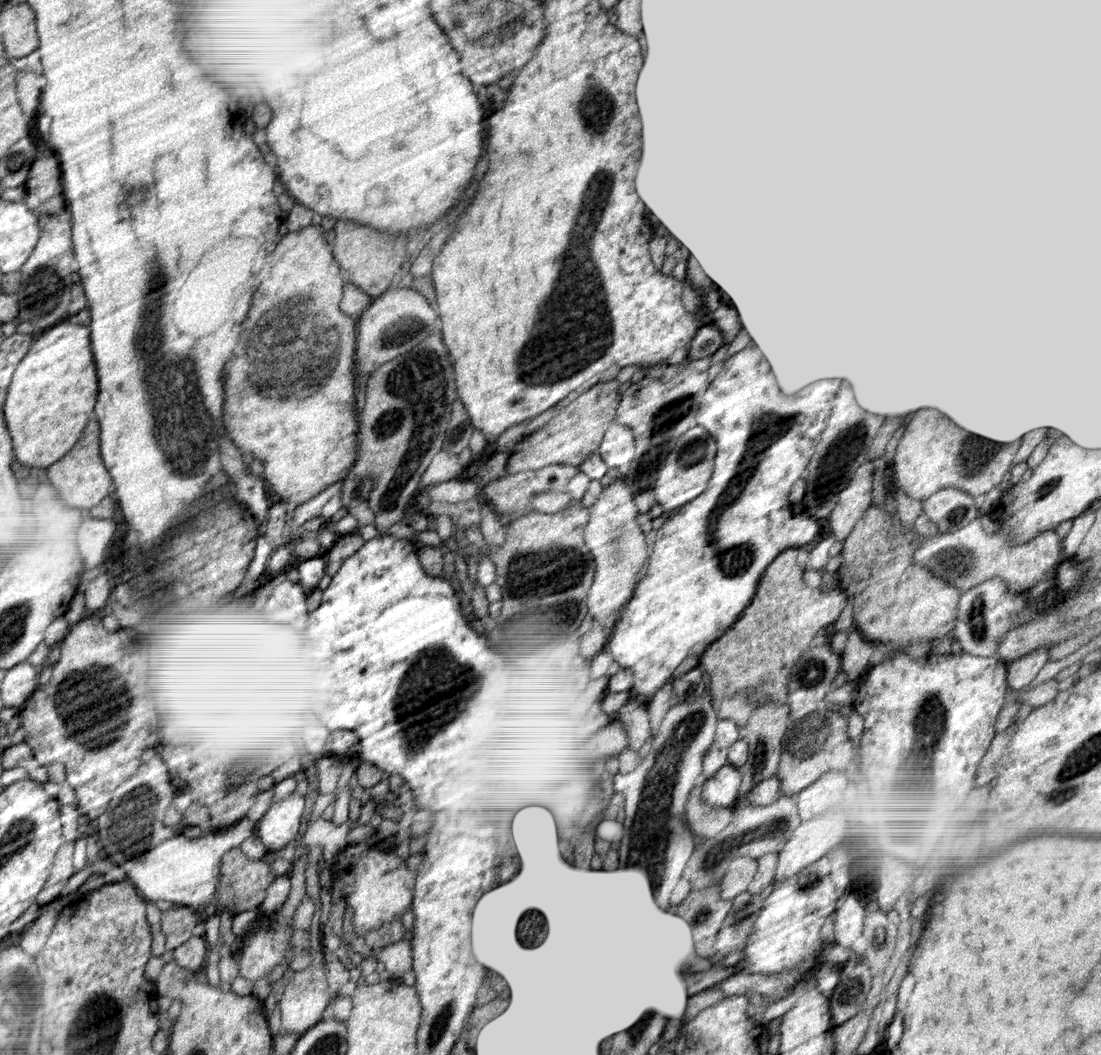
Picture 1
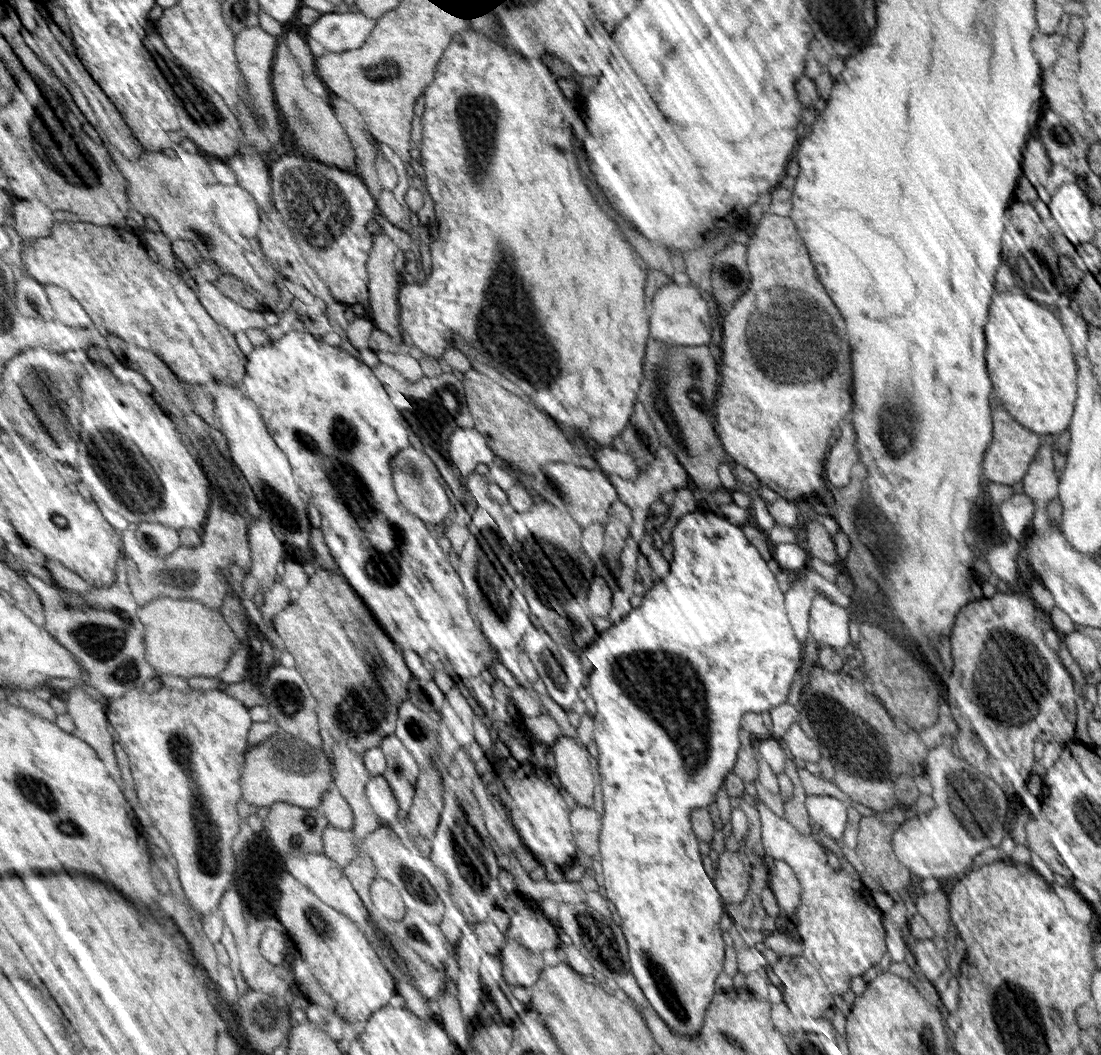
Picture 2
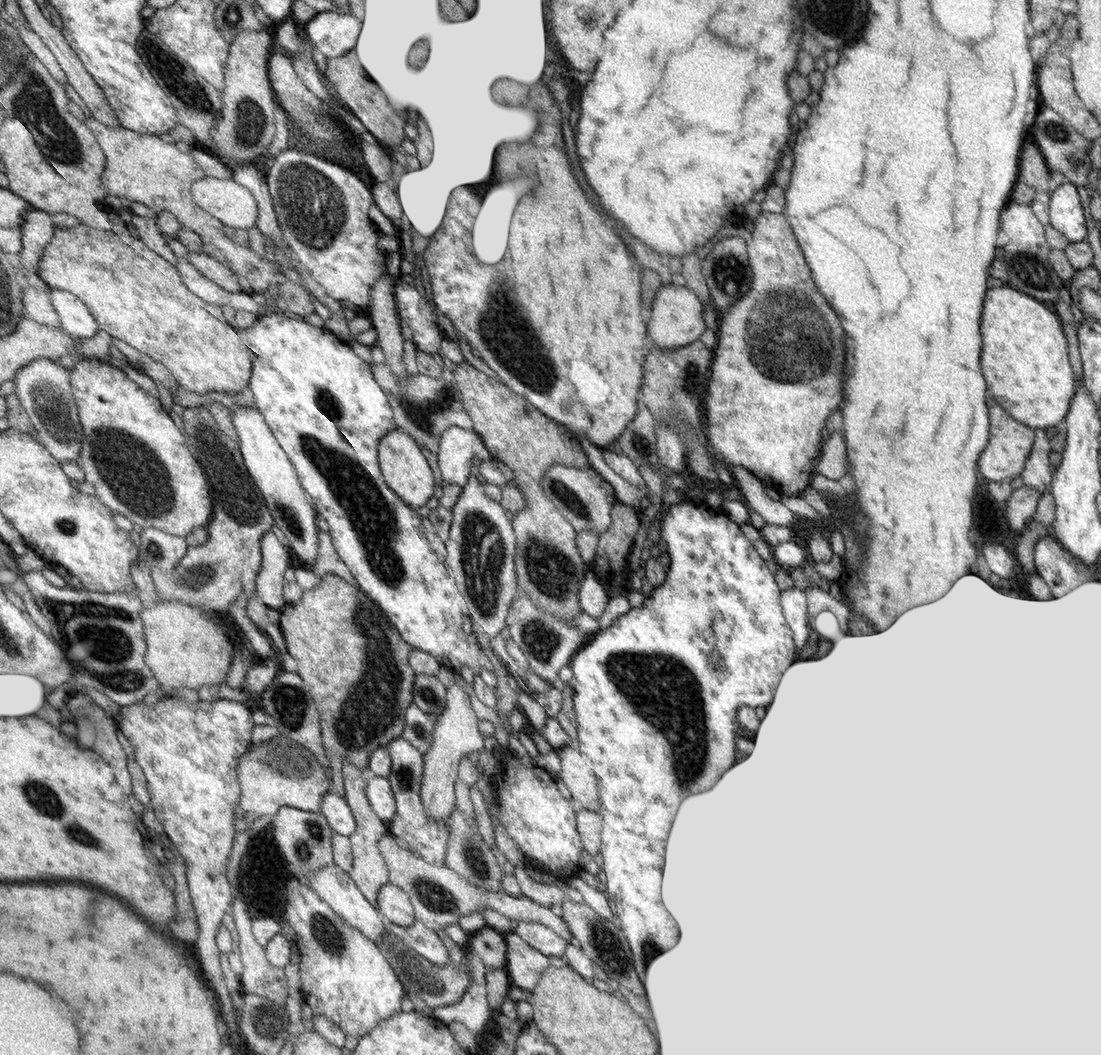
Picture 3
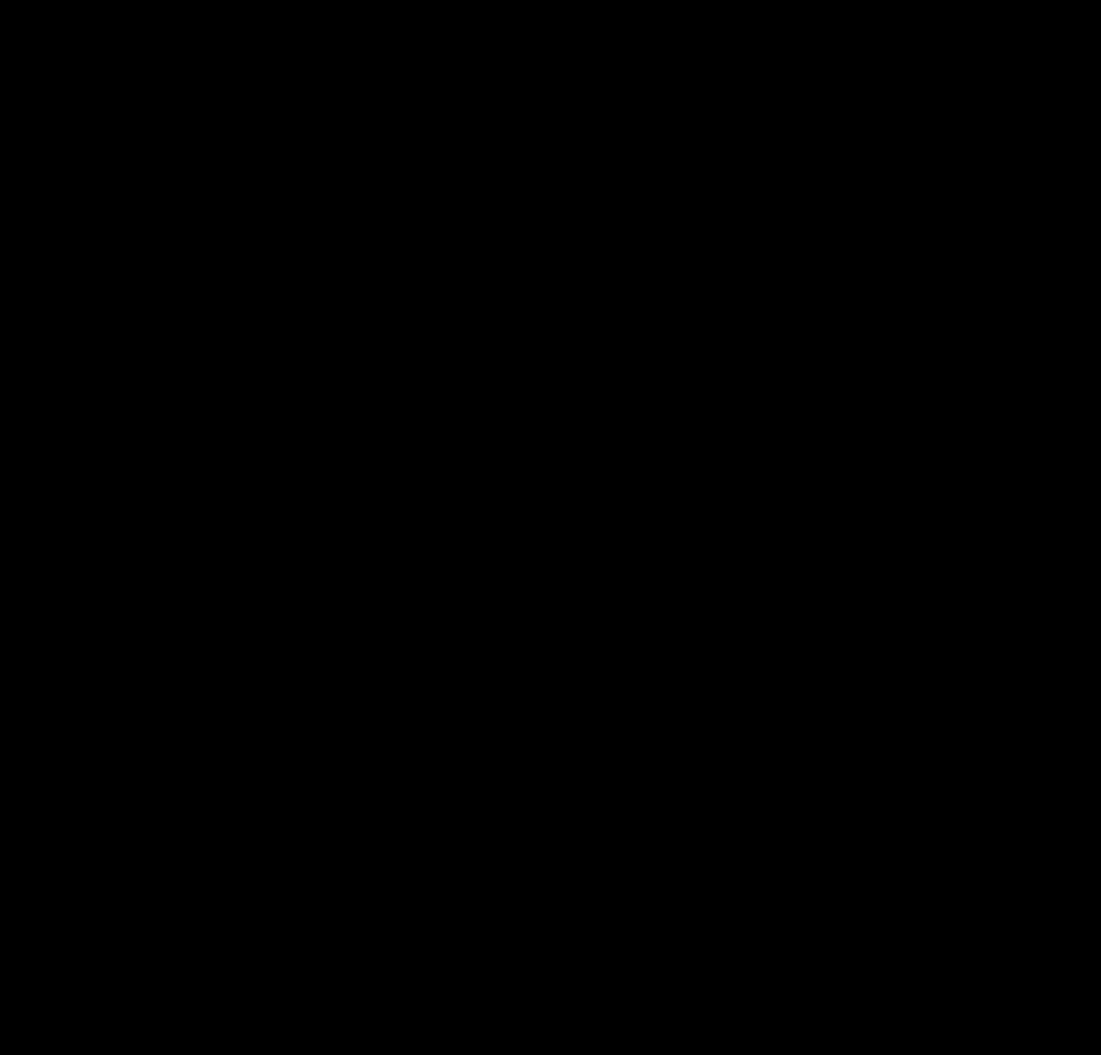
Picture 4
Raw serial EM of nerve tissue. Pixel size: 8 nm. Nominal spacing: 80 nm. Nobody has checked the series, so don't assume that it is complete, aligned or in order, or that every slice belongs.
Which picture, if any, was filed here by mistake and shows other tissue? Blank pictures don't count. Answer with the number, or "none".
none

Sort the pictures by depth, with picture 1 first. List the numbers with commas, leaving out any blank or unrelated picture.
1, 2, 3

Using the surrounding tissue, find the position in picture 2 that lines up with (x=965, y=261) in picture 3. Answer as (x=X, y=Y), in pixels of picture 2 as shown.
(x=969, y=265)

